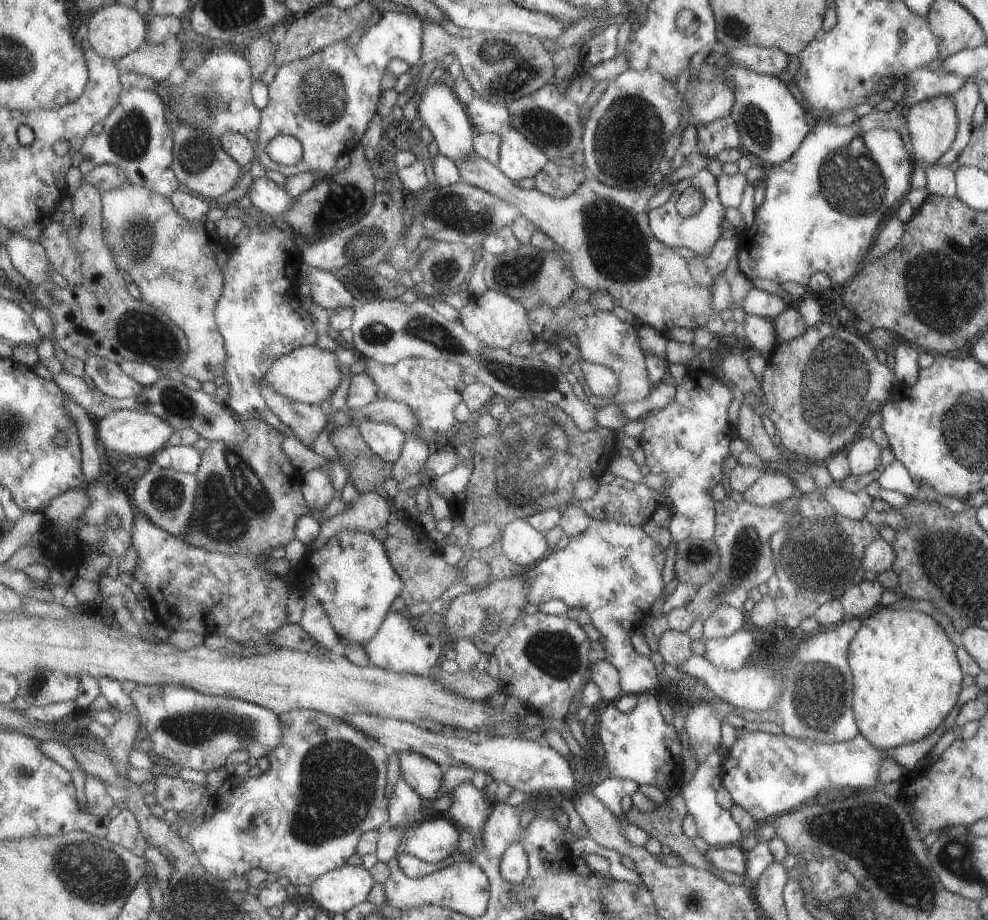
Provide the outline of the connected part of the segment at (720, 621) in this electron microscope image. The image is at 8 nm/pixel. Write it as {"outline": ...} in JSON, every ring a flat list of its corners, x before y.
{"outline":[[721,604,709,618,704,621,704,639,705,641,715,638,729,638,742,630,745,626,745,620,748,614,731,604]]}

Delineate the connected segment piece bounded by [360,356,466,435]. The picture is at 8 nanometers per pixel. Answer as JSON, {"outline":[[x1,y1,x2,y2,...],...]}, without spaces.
{"outline":[[362,356,360,361,365,362,364,373,371,376,377,382,378,398,398,401,407,404,417,414,420,421,420,429,435,431,437,434,449,434,455,424,455,408,464,402,463,382,465,368,453,362,445,360,433,360,424,357,410,357,393,365,383,365]]}

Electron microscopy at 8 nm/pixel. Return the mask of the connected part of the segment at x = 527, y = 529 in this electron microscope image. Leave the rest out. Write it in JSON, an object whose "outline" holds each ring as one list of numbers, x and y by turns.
{"outline":[[518,519,502,532,503,554,521,567,532,567,551,552,545,534,535,530,527,519]]}

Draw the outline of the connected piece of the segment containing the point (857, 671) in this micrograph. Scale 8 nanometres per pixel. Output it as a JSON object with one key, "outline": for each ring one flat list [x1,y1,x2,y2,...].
{"outline":[[882,607,875,614,860,619,861,626,847,648,846,660,852,676,852,714,859,736,873,748,887,752,931,734,955,704,961,692,963,674,959,669,955,648,941,626,915,610,889,610]]}

